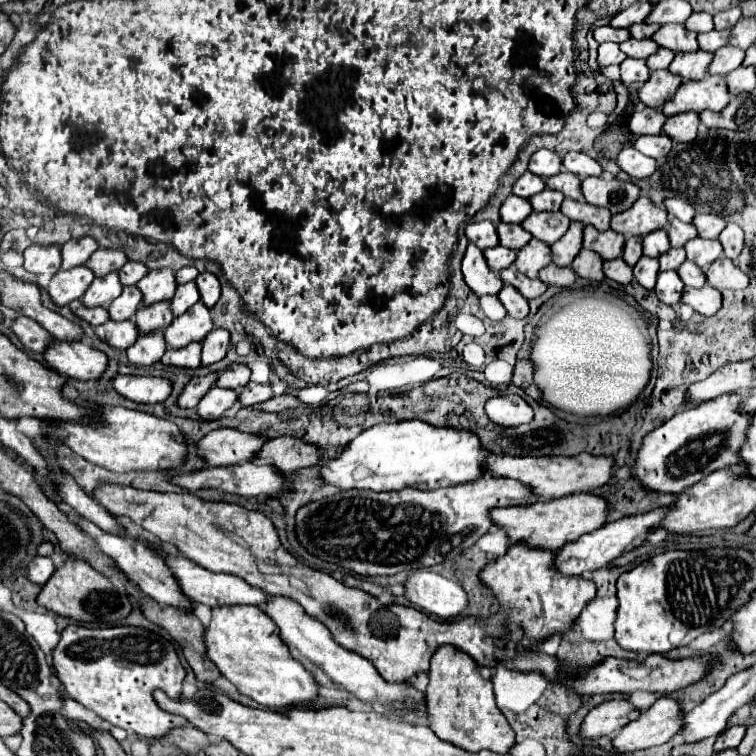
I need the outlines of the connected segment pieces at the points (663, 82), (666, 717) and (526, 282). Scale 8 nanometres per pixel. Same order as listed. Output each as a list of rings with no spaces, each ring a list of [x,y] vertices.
[[[656,70],[650,74],[648,82],[640,88],[638,98],[644,106],[660,110],[676,94],[676,88],[680,84],[682,84],[680,76],[672,76],[668,70]]]
[[[672,698],[656,700],[646,712],[628,722],[612,740],[614,752],[630,754],[668,742],[682,728],[680,706]]]
[[[512,266],[500,272],[500,280],[502,280],[504,284],[514,286],[514,288],[516,288],[524,298],[528,298],[528,300],[530,300],[530,298],[538,298],[538,296],[542,296],[542,294],[546,292],[546,284],[544,284],[542,280],[532,280],[532,278],[516,272]]]

